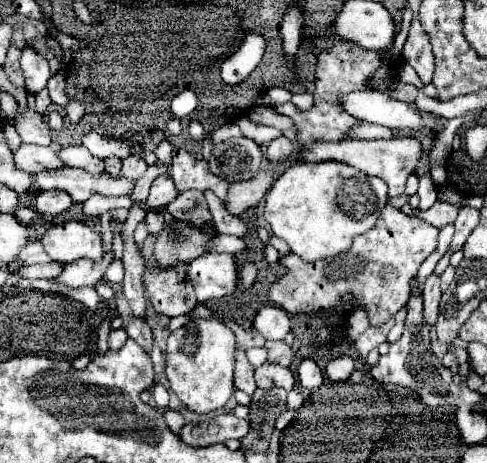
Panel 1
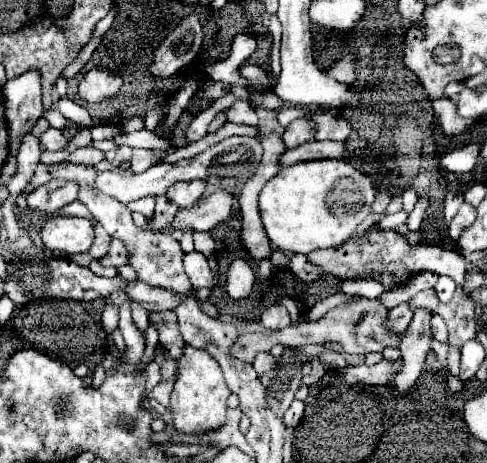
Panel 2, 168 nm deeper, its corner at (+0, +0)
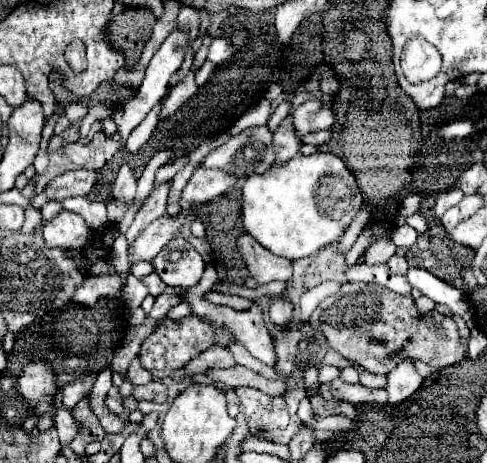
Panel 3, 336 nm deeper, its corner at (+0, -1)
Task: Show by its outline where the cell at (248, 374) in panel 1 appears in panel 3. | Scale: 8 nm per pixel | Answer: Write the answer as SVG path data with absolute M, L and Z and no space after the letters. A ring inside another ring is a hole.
M234 387L234 393L240 399L252 435L264 441L280 441L290 421L284 397L270 397L252 387Z

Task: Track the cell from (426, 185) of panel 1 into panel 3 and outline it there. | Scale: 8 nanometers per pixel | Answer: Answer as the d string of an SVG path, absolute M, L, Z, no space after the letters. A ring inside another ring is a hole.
M402 225L402 227L396 227L394 233L392 233L392 241L396 245L404 245L404 247L412 247L416 241L418 241L418 231L408 227L408 225Z

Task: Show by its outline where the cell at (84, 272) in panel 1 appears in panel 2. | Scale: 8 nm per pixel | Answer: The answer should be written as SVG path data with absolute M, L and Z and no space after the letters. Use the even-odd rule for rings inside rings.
M112 240L108 254L106 254L104 258L100 258L100 262L102 262L102 266L120 268L120 266L124 266L124 264L130 264L128 258L130 258L130 252L128 252L126 244L124 244L122 240Z

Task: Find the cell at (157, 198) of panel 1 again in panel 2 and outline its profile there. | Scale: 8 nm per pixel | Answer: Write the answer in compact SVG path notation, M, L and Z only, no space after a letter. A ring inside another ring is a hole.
M190 180L190 182L178 182L170 186L166 192L168 200L172 200L176 206L192 206L196 200L200 200L206 192L204 180Z

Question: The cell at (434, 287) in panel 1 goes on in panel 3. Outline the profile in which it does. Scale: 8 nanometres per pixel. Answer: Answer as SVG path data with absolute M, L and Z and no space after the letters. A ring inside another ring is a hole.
M402 359L402 363L398 363L398 367L388 373L388 385L386 385L388 403L390 405L402 403L422 385L422 381L424 379L418 375L418 371L414 367L414 361Z

